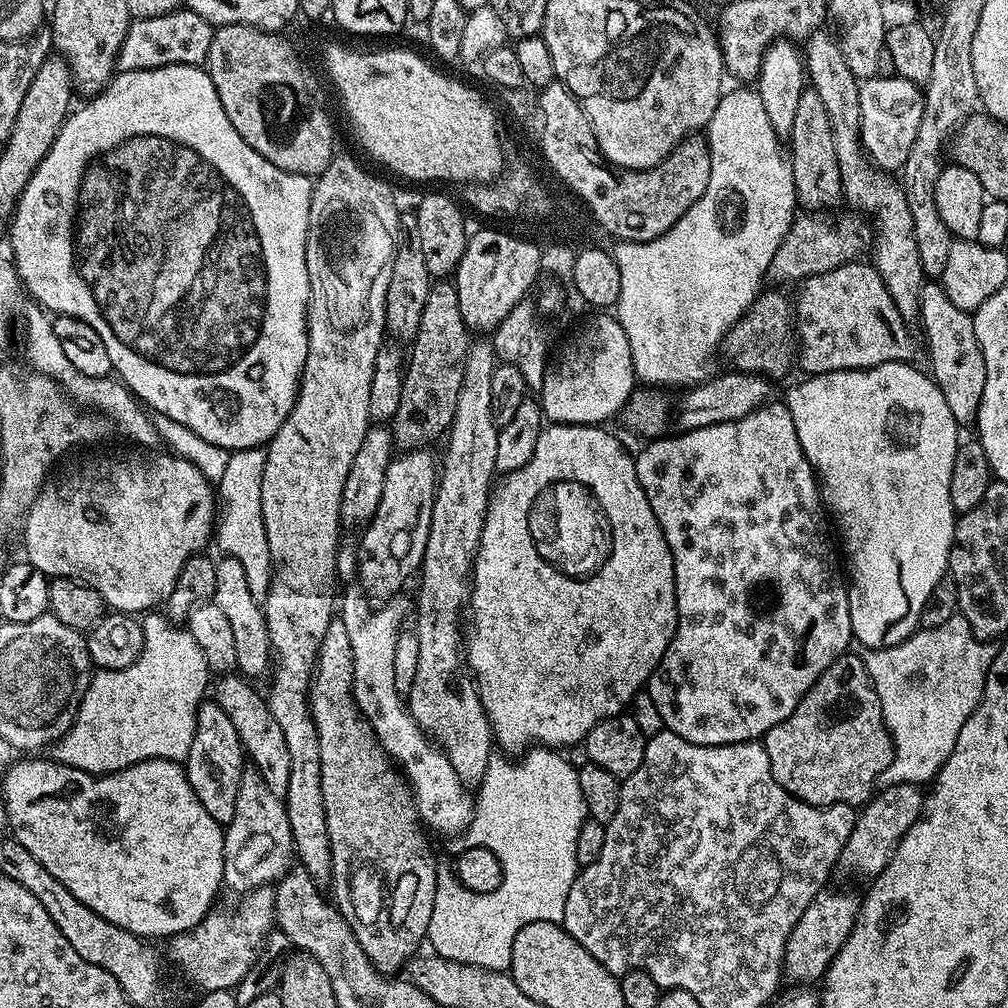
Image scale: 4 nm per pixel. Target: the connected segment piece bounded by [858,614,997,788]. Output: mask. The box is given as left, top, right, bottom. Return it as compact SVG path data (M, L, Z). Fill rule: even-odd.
M959 614L952 616L950 622L942 622L942 626L920 628L901 644L889 648L859 649L858 655L870 674L878 702L882 706L884 725L892 736L892 761L886 770L882 770L878 781L880 788L899 784L931 785L942 770L946 758L950 758L958 742L958 734L962 734L962 726L966 726L970 714L982 698L988 671L996 654L997 649L976 637L966 618Z

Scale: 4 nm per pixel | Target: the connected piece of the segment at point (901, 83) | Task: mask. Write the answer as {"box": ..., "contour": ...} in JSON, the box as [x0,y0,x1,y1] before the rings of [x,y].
{"box":[860,75,924,172],"contour":[[[875,75],[860,85],[860,106],[860,144],[864,155],[886,172],[903,169],[906,154],[910,154],[910,146],[914,146],[918,134],[918,122],[922,122],[924,93],[921,85],[898,75]]]}

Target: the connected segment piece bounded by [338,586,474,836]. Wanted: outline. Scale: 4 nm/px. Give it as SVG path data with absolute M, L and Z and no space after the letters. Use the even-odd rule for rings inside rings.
M353 586L344 592L344 609L341 612L339 609L338 616L344 621L346 634L350 634L350 646L354 650L352 697L372 727L378 743L403 772L412 789L412 800L421 821L431 831L433 828L444 836L452 836L471 825L474 800L458 774L454 774L450 758L446 758L446 754L414 722L402 688L396 685L396 643L400 640L400 623L404 620L404 608L396 603L384 602L373 607L359 587Z

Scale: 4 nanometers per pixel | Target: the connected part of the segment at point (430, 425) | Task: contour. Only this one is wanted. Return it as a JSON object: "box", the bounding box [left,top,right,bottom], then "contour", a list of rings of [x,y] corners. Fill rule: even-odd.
{"box":[390,283,470,452],"contour":[[[433,283],[426,294],[426,306],[422,306],[418,334],[410,342],[398,414],[394,414],[390,422],[392,442],[400,452],[414,452],[421,446],[432,446],[428,444],[434,443],[439,436],[441,439],[452,427],[469,343],[470,329],[464,324],[462,309],[458,306],[455,283]]]}

